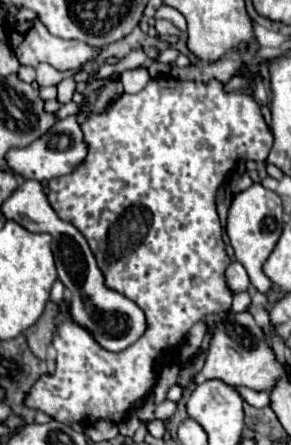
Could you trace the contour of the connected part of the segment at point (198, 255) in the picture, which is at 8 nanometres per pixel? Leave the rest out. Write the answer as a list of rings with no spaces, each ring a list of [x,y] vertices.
[[[162,76],[162,78],[150,80],[146,84],[146,88],[140,90],[138,94],[132,94],[132,96],[130,94],[122,94],[102,114],[92,114],[88,118],[88,122],[82,124],[82,132],[84,132],[84,142],[88,146],[88,154],[82,160],[82,164],[78,164],[70,174],[60,176],[60,178],[52,178],[48,182],[48,186],[50,186],[48,200],[50,200],[50,206],[56,210],[56,214],[62,220],[74,224],[84,234],[84,238],[88,240],[90,250],[92,250],[92,254],[94,254],[94,258],[96,258],[96,262],[98,262],[98,266],[100,266],[100,270],[104,274],[104,284],[110,290],[116,290],[116,292],[124,294],[126,298],[130,298],[132,302],[136,302],[144,310],[144,314],[146,314],[146,332],[132,346],[128,346],[126,350],[122,350],[122,352],[108,352],[108,350],[104,350],[92,338],[92,334],[88,334],[88,330],[84,330],[84,326],[72,322],[70,302],[66,300],[64,310],[62,310],[62,318],[60,318],[60,324],[58,324],[58,330],[54,332],[54,342],[52,342],[52,346],[58,352],[58,356],[56,356],[56,370],[52,374],[44,374],[44,378],[38,378],[38,382],[28,392],[28,398],[24,398],[24,404],[28,408],[44,412],[44,414],[48,414],[54,420],[64,422],[64,424],[92,426],[98,420],[108,420],[108,422],[120,424],[120,422],[126,420],[126,416],[132,414],[136,402],[144,400],[150,394],[150,390],[156,384],[156,376],[158,376],[158,368],[156,366],[158,366],[158,362],[162,358],[164,358],[166,364],[170,362],[170,356],[174,356],[178,352],[180,342],[184,342],[184,334],[188,334],[188,330],[198,320],[202,320],[204,316],[216,314],[220,310],[228,310],[230,308],[230,304],[232,304],[232,292],[226,288],[226,282],[224,282],[224,270],[230,264],[230,258],[224,252],[222,224],[220,224],[220,218],[218,218],[218,212],[216,212],[214,196],[216,196],[218,186],[224,182],[228,170],[232,170],[236,162],[240,162],[240,160],[242,162],[248,162],[248,160],[264,162],[268,158],[268,150],[272,150],[272,134],[270,134],[270,130],[268,130],[268,126],[266,126],[266,122],[262,118],[260,106],[252,100],[252,96],[238,94],[238,92],[226,94],[222,90],[222,84],[218,80],[210,80],[210,82],[182,82],[182,80],[174,80],[172,76]]]

